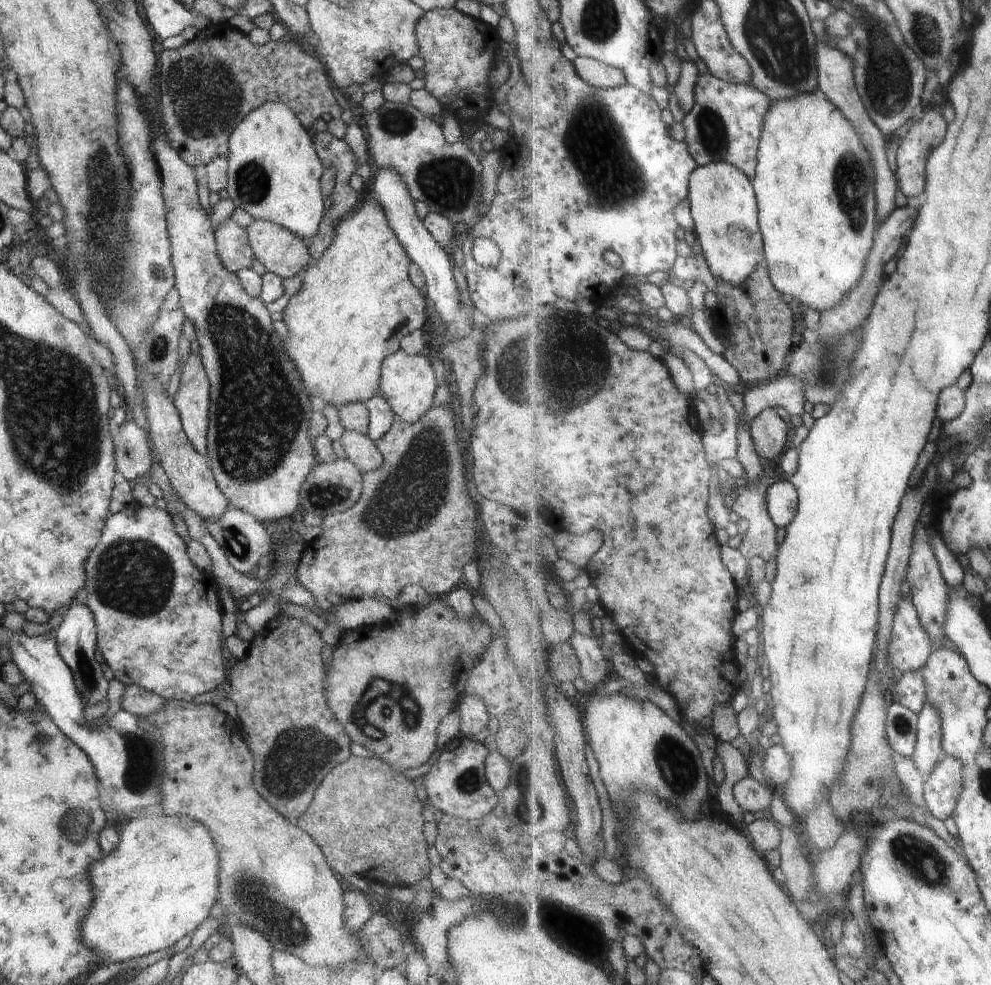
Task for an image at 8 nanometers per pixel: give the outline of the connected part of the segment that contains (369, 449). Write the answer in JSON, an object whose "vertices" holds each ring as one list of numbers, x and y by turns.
{"vertices":[[345,431,339,440,350,462,364,474,378,470,384,464,375,442,356,431]]}

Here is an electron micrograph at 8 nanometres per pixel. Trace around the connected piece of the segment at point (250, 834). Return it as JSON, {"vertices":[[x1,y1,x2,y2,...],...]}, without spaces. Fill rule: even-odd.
{"vertices":[[169,700,164,701,163,705,156,710,156,712,150,713,144,717,146,724,152,726,152,734,162,741,161,756,163,760,161,762,162,775,158,780,159,794,160,794,160,806,162,807,162,815,168,816,190,816,192,821,202,824,202,827,206,826,206,829,212,836,216,851,220,854,220,874,218,874,218,897,217,902,224,906,225,917,228,919,230,926,238,924,243,926,250,926,254,928,259,934,266,937,269,944,274,950,288,952,293,956,296,956,299,960,302,960,307,966,311,968,327,967,328,969,340,969,344,964,351,961,357,961,360,958,365,959,365,953,363,952,363,945,359,934,347,932,344,929,344,902,343,892,346,890,346,885,340,880,333,870,328,867,323,853,320,848,313,842,313,839,303,832,296,824,290,823,287,819,284,819,276,810,273,810,257,793,255,790,254,782,252,779,253,774,253,757,247,748,245,740,242,739,242,730,240,725,235,722,235,719,230,717,221,711,216,706,210,703,189,703,186,701],[248,890,254,890,252,892,252,898,248,896]]}

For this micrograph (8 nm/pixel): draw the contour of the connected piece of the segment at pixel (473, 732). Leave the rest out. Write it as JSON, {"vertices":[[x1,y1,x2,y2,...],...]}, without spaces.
{"vertices":[[463,697,457,704,459,710,459,734,476,743,488,738,490,716,484,701,478,697]]}

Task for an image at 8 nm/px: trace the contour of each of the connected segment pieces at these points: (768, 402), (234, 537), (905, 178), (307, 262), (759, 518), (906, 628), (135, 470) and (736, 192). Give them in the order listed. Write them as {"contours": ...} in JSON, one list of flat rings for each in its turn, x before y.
{"contours":[[[784,374,766,384,749,386,745,391,748,415,741,417,741,422,752,424,754,418,776,406,782,406,791,415,798,414,803,418,807,415,804,383,793,375]],[[229,505,222,518,217,521,204,521,204,526,222,548,230,566,243,575,257,574,260,558,264,554,272,556,270,535,266,531,266,525,256,520,251,514,238,510,234,505]],[[930,110,909,132,900,141,898,174,904,192,908,196,920,196,926,192,926,166,930,154,946,142,948,124,940,112]],[[255,219,245,230,256,261,279,278,294,278,314,263,304,240,274,222]],[[761,479,761,484,756,487,750,487,741,495,738,495,735,500,732,501,731,509,736,518,746,518,749,523,749,529,746,532,746,536,743,538,740,546,740,550,752,560,755,555,761,556,763,559,770,560,770,558,776,558,779,553,778,547,778,525,772,520,769,504,767,499,767,488,769,479]],[[905,600,895,620,891,663,899,676,908,671,922,671,933,658,934,642,922,624,915,602]],[[124,421,114,430,112,437,118,474,128,482,138,476,148,477,154,455,147,432,134,421]],[[729,162,700,166,691,179,689,199,696,221,695,233,714,276,732,286,744,286,764,256,764,236,752,180]]]}

